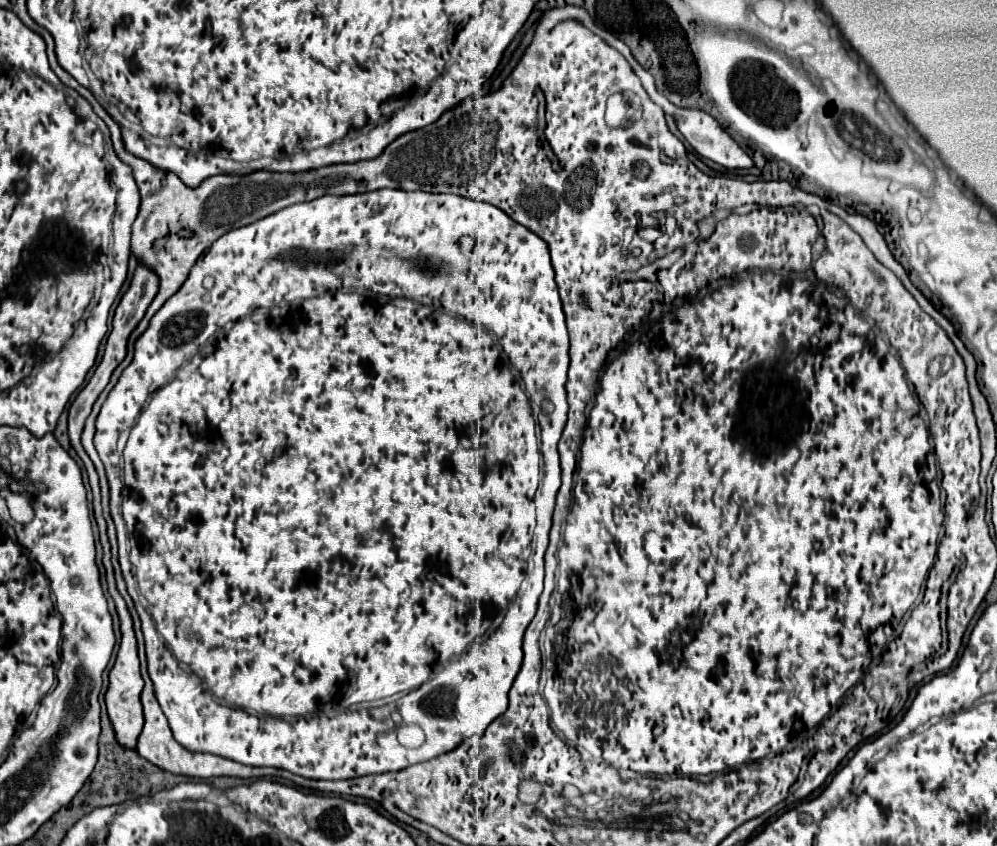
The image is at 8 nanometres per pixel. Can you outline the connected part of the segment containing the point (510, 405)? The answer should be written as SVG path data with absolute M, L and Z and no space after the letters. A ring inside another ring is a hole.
M378 189L378 191L370 191L370 192L366 192L366 193L356 193L356 195L346 195L346 197L332 197L332 195L324 195L324 197L320 197L320 199L316 199L316 201L308 201L308 203L298 203L298 205L290 205L290 207L284 207L284 209L282 209L282 211L278 211L278 213L274 213L274 215L268 215L268 217L266 217L266 219L260 219L260 221L258 221L258 223L250 223L250 227L238 227L238 229L234 229L234 231L230 231L230 235L222 235L222 237L220 237L220 239L218 239L218 241L214 241L214 243L212 243L212 247L210 247L210 251L206 251L206 253L202 253L202 255L200 255L200 257L198 257L198 263L196 263L196 265L194 265L194 267L192 267L192 271L190 271L190 275L188 275L188 279L186 279L186 281L184 281L184 283L182 283L182 287L180 287L180 289L178 289L178 291L176 291L176 293L174 293L174 295L172 295L172 297L170 297L170 299L168 299L168 301L166 301L166 303L164 303L164 305L162 305L162 309L160 309L160 311L158 311L158 315L154 315L154 319L150 319L150 327L148 327L148 329L146 329L146 331L144 331L144 333L142 333L142 335L140 335L140 337L138 337L138 343L136 343L136 345L134 345L134 359L132 359L132 363L130 363L130 365L128 365L128 367L126 367L126 369L124 369L124 371L122 371L122 375L120 375L120 379L118 379L118 383L116 383L116 385L114 385L114 389L112 389L112 391L110 391L110 395L108 395L108 399L106 399L106 401L104 401L104 405L102 405L102 411L100 411L100 415L98 415L98 419L96 419L96 435L94 435L94 445L96 445L96 451L98 451L98 455L100 455L100 459L102 459L102 463L104 463L104 469L106 469L106 477L108 477L108 483L110 483L110 511L118 511L118 515L112 515L112 517L114 517L114 519L124 519L124 523L126 523L126 529L124 529L124 523L122 523L122 525L120 525L120 529L118 529L118 525L116 525L116 535L118 535L118 551L120 551L120 568L121 568L121 572L122 572L122 577L124 577L124 581L126 581L126 589L128 589L128 593L130 593L130 597L132 597L132 601L134 601L134 605L136 605L136 611L138 611L138 615L140 615L140 621L142 621L142 633L144 633L144 641L146 641L146 657L148 657L148 675L150 675L150 679L152 679L152 683L154 683L154 693L156 693L156 699L158 699L158 703L160 703L160 709L162 709L162 711L164 711L164 715L166 715L166 719L168 719L168 725L170 725L170 729L172 729L172 733L174 733L174 739L176 739L176 741L178 741L178 743L180 743L180 745L182 745L182 747L186 747L186 749L188 749L188 751L196 751L196 753L214 753L214 755L220 755L220 757L226 757L226 759L234 759L234 761L238 761L238 763L244 763L244 765L254 765L254 767L278 767L278 769L286 769L286 771L290 771L290 773L294 773L294 775L302 775L302 777L308 777L308 779L354 779L354 777L362 777L362 775L372 775L372 773L388 773L388 771L400 771L400 769L406 769L406 767L410 767L410 765L414 765L414 763L420 763L420 761L428 761L428 759L432 759L432 757L438 757L438 755L442 755L442 753L448 753L448 751L452 751L452 749L454 749L454 747L458 747L458 745L460 745L460 743L462 743L462 741L464 741L464 739L468 739L468 737L472 737L472 735L482 735L482 733L484 733L484 731L486 731L486 727L488 727L488 725L490 725L490 723L492 723L492 721L494 721L494 719L496 719L496 717L498 717L498 715L502 715L502 713L504 713L504 711L506 711L506 709L508 709L508 691L510 691L510 687L512 687L512 683L514 683L514 677L516 677L516 673L518 673L518 671L520 671L520 665L522 665L522 635L524 635L524 631L526 631L526 627L528 627L528 625L529 625L529 624L530 624L530 622L531 622L531 621L532 621L532 619L533 619L533 617L534 617L534 613L536 613L536 610L537 610L537 605L538 605L538 600L539 600L539 597L540 597L540 595L541 595L541 593L542 593L542 591L543 591L543 586L544 586L544 576L545 576L545 566L544 566L544 563L545 563L545 562L544 562L544 555L545 555L545 552L546 552L546 549L547 549L547 547L548 547L548 543L549 543L549 532L550 532L550 529L551 529L551 526L552 526L552 515L553 515L553 511L554 511L554 508L555 508L555 500L556 500L556 491L558 491L558 487L560 487L560 463L558 463L558 460L560 460L560 458L559 458L559 453L558 453L558 450L557 450L557 447L558 447L558 446L557 446L557 445L558 445L558 442L559 442L559 440L560 440L560 438L561 438L561 435L562 435L562 432L563 432L563 429L564 429L564 427L565 427L565 425L566 425L566 422L567 422L567 413L568 413L568 409L569 409L569 407L568 407L568 403L567 403L567 393L566 393L566 389L565 389L565 383L566 383L566 382L567 382L567 373L568 373L568 369L569 369L569 364L570 364L570 358L569 358L569 353L568 353L568 351L569 351L569 335L568 335L568 331L567 331L567 327L566 327L566 323L564 323L564 311L562 311L562 303L560 303L560 295L558 295L558 287L556 287L556 281L554 281L554 269L552 269L552 263L550 263L550 255L548 255L548 245L546 245L546 243L544 243L544 241L542 241L542 239L540 239L540 237L538 237L538 235L534 235L534 233L532 233L532 231L528 231L528 229L526 229L526 227L522 227L522 225L518 225L518 223L516 223L516 221L514 221L514 219L510 219L510 217L508 217L508 215L506 215L506 213L504 213L504 211L500 211L500 209L498 209L498 207L494 207L494 205L490 205L490 203L484 203L484 201L474 201L474 199L466 199L466 197L458 197L458 195L436 195L436 193L426 193L426 192L423 192L423 191L402 191L402 189ZM508 360L509 360L509 362L510 362L510 363L512 363L512 365L514 365L514 369L518 369L518 371L520 371L520 375L522 375L522 379L524 379L524 385L526 385L526 393L528 393L528 395L530 395L530 399L534 399L534 401L536 401L536 403L540 403L540 401L542 401L542 403L550 403L550 405L552 405L552 407L550 407L550 411L540 411L540 413L538 413L538 421L537 421L537 420L536 420L536 419L535 419L535 418L534 418L534 417L532 417L532 411L531 411L531 406L530 406L530 405L528 405L528 399L529 399L529 398L528 398L528 396L527 396L527 395L526 395L526 393L525 393L525 391L524 391L524 389L523 389L523 388L522 388L522 385L521 385L521 384L520 384L520 383L518 383L518 381L516 381L516 377L514 377L514 375L512 375L512 371L510 371L510 369L508 369L508 363L506 363L506 361L508 361ZM124 427L130 427L130 429L132 429L132 431L130 431L130 439L128 439L128 445L126 445L126 449L124 449L124 455L122 455L122 456L121 456L121 454L120 454L120 453L119 453L119 452L118 452L118 451L117 451L117 442L118 442L118 435L120 435L120 431L122 431L122 429L124 429ZM121 457L124 457L124 469L122 469L122 473L124 473L124 483L123 483L123 480L122 480L122 477L121 477L121 476L122 476L122 473L121 473L121 470L120 470L120 467L118 467L118 465L120 465L120 460L121 460ZM496 609L498 609L498 615L500 615L500 613L502 613L502 611L504 611L504 609L506 609L506 615L504 615L504 619L502 619L502 623L500 623L500 625L498 625L498 627L496 627L496 629L492 629L492 623L494 623L494 619L496 619ZM404 725L418 725L418 727L422 727L422 731L424 731L424 735L426 735L426 741L424 741L424 745L420 745L420 747L416 747L416 749L404 749L404 745L400 745L400 743L398 743L398 739L396 739L396 731L398 731L398 729L400 729L400 727L404 727Z

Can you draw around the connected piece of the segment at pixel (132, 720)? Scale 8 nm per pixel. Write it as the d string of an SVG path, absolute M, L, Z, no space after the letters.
M112 583L108 587L108 593L116 603L116 611L118 611L118 617L120 617L122 641L120 641L120 649L118 649L118 655L116 655L116 663L110 671L110 685L108 685L108 691L104 695L104 701L106 701L110 723L116 731L116 739L126 747L134 747L136 739L142 731L142 723L144 723L142 705L140 705L140 691L144 687L144 681L142 681L142 675L140 675L140 663L138 663L138 653L136 653L136 637L134 637L134 629L132 629L132 617L126 609L124 599L120 597L120 593L116 591L116 587Z

